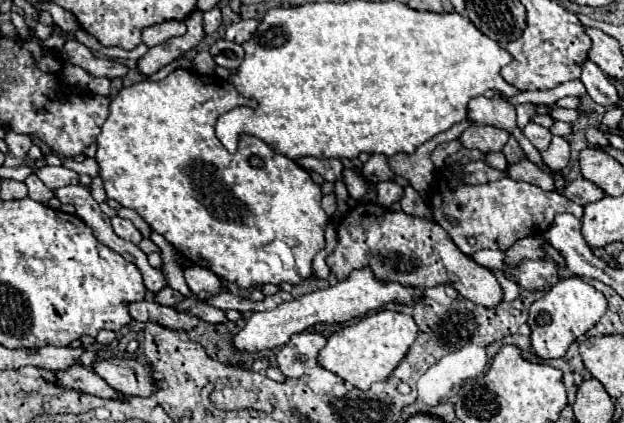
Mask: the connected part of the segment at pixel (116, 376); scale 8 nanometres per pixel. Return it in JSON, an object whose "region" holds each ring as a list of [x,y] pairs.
{"region":[[[108,358],[96,362],[92,368],[104,382],[126,396],[150,396],[156,390],[154,378],[150,376],[152,368],[136,360]]]}

